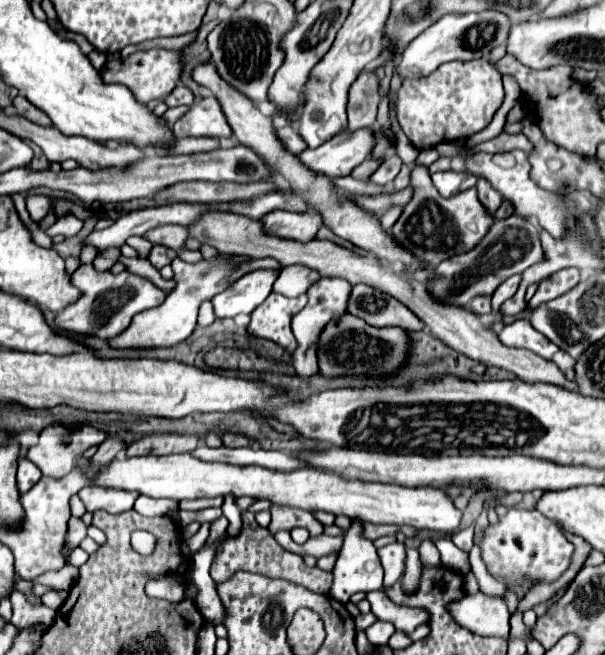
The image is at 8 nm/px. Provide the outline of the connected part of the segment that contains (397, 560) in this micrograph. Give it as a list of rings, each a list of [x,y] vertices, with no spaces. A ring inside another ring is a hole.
[[[394,542],[378,550],[378,556],[382,560],[384,568],[384,586],[392,586],[404,572],[404,560],[406,560],[406,550],[404,544]]]

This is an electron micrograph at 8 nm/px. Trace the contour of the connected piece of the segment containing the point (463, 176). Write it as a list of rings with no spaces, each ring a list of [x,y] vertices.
[[[436,172],[432,174],[432,182],[436,186],[436,190],[440,192],[440,196],[444,198],[450,198],[450,196],[456,196],[458,192],[464,192],[468,188],[472,188],[478,178],[472,176],[472,174],[466,174],[466,172]]]

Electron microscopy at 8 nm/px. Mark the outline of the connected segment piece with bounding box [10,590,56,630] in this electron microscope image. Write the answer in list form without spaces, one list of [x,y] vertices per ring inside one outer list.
[[[14,590],[14,592],[10,594],[10,602],[12,602],[12,610],[14,610],[10,622],[12,622],[16,628],[20,628],[20,630],[30,628],[32,624],[46,624],[46,626],[50,626],[50,624],[54,622],[54,616],[56,616],[54,610],[50,610],[50,608],[44,606],[42,602],[36,602],[36,606],[34,606],[34,604],[32,604],[22,592],[18,592],[18,590]]]

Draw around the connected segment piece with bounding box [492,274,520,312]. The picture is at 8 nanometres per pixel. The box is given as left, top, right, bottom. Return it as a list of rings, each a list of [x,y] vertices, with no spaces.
[[[516,274],[516,276],[508,278],[506,282],[502,282],[502,284],[496,288],[496,292],[492,294],[492,310],[494,310],[494,312],[498,312],[498,310],[500,310],[500,306],[502,306],[508,298],[512,298],[512,296],[514,296],[514,292],[516,292],[518,284],[520,284],[520,276]]]

